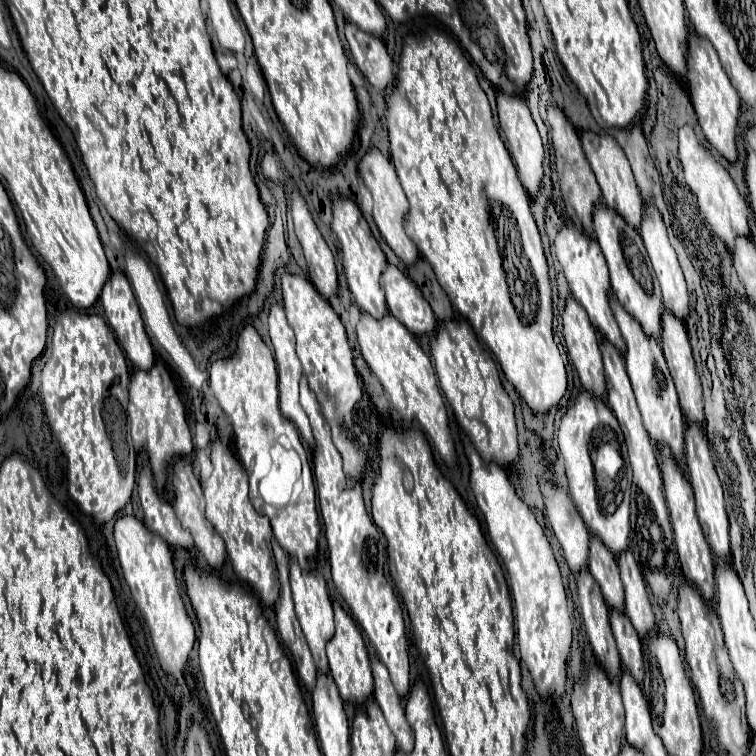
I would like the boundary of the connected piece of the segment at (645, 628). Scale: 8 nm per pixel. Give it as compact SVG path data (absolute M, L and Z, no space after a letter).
M631 551L621 553L621 557L617 557L617 563L625 587L625 615L633 623L639 637L647 639L655 633L655 617L651 611L651 603L647 597L647 589L639 565L631 555Z

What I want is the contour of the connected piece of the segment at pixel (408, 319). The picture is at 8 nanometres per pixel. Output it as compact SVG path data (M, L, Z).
M387 265L381 275L381 287L387 295L389 313L399 319L413 335L429 335L435 329L435 315L415 283L395 265Z

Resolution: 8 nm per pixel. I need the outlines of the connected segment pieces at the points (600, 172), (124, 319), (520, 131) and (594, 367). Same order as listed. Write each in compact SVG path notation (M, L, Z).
M583 131L581 133L581 143L583 143L583 151L585 151L585 155L591 163L591 169L597 177L597 183L601 187L605 205L611 207L615 213L619 213L625 219L625 223L639 229L645 203L641 199L641 193L637 189L637 183L633 179L633 173L631 173L631 167L629 167L629 161L625 157L623 149L617 145L617 141L611 135L597 135L593 131Z
M117 271L109 277L109 281L103 285L103 291L101 291L101 303L103 303L103 309L105 309L105 317L107 317L107 323L109 327L113 329L121 349L125 351L127 359L139 367L139 369L149 369L153 367L153 361L155 361L155 355L153 355L153 349L151 349L151 343L149 343L149 337L145 333L145 325L141 321L141 313L137 309L137 301L133 297L133 291L131 291L131 285L125 277L123 271Z
M497 93L497 109L499 109L499 125L507 139L507 149L517 167L517 175L519 175L525 191L531 197L535 197L541 189L541 179L543 179L543 143L541 143L541 137L539 137L539 131L537 131L533 119L531 119L529 107L523 97Z
M567 297L565 303L563 337L571 363L575 365L585 391L593 393L593 397L597 399L605 399L605 377L597 333L585 309L581 309L581 305L573 297Z

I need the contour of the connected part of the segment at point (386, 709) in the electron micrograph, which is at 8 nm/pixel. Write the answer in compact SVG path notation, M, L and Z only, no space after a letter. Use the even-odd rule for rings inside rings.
M369 645L369 659L371 659L371 669L373 669L373 679L375 679L375 701L381 707L389 729L397 737L397 747L401 751L409 753L413 749L413 731L405 719L405 711L403 711L401 699L391 683L391 677L371 645Z

